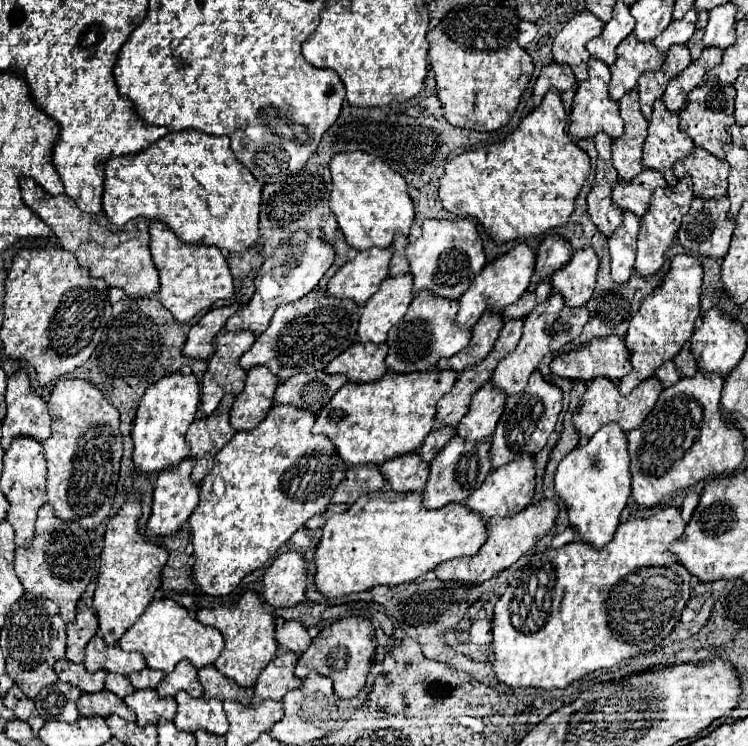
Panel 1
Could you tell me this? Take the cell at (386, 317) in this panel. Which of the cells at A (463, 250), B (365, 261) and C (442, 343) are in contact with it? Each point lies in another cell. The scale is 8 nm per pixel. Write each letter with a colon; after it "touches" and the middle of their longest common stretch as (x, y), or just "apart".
A: touches (412, 282)
B: touches (375, 291)
C: touches (401, 319)

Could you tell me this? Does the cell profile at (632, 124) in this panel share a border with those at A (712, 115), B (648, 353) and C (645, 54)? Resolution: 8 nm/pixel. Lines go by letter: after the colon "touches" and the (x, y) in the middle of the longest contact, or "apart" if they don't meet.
A: apart
B: apart
C: touches (626, 94)

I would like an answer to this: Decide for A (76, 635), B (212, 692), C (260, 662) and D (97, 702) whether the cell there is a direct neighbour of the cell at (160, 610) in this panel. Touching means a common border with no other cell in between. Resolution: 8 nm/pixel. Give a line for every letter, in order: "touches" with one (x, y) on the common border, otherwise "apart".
A: apart
B: touches (205, 666)
C: touches (217, 630)
D: apart

